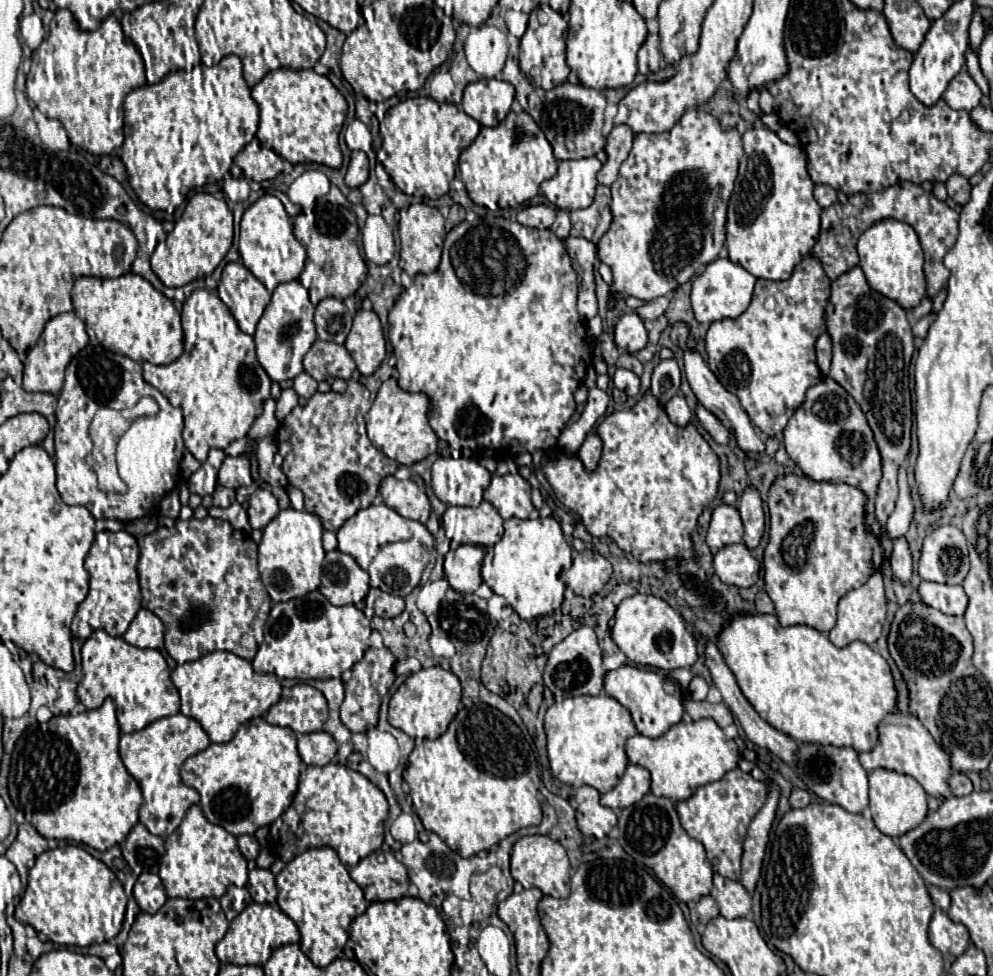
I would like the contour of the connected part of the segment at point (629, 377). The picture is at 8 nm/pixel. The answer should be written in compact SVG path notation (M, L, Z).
M617 369L615 377L613 377L613 383L615 383L615 387L623 389L629 397L633 397L633 395L639 393L639 377L633 371Z

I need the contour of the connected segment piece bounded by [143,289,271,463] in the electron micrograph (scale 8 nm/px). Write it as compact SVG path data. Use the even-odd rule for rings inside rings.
M195 289L183 303L181 315L183 355L171 365L143 363L143 379L183 409L185 447L203 463L209 449L225 449L231 441L247 435L263 397L271 397L271 379L257 361L253 337L237 327L227 305L215 293Z

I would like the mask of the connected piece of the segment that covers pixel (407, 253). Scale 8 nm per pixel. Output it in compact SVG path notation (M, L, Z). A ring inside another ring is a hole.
M415 203L409 209L399 212L399 237L401 237L401 261L399 267L409 275L415 277L417 273L433 273L441 259L443 239L445 239L445 219L437 211L437 207L429 207L425 203Z

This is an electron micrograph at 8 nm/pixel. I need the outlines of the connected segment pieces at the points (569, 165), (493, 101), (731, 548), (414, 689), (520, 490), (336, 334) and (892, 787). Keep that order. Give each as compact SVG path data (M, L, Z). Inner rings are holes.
M597 157L559 161L555 177L541 183L543 195L557 209L581 209L589 207L597 187L597 171L601 161Z
M481 79L469 83L463 91L461 107L467 115L485 127L495 127L511 111L515 87L499 79Z
M725 545L713 555L713 569L727 585L751 587L759 579L759 561L743 545Z
M435 665L429 669L421 669L393 693L389 703L389 723L401 731L405 731L411 739L437 739L441 737L453 717L461 709L461 683L451 671Z
M511 473L493 475L483 499L493 503L503 519L527 519L529 513L535 509L531 503L531 485L521 475Z
M323 299L315 307L315 327L317 337L321 341L333 341L337 345L343 345L347 339L347 333L351 331L351 315L341 299Z
M875 769L869 773L869 807L873 813L875 827L895 839L923 823L923 819L927 817L927 793L909 775L901 775L887 769Z

